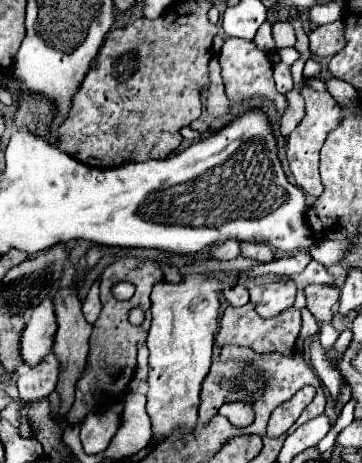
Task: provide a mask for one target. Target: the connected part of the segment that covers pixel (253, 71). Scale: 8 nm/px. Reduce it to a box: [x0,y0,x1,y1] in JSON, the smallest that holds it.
[219,39,285,113]

